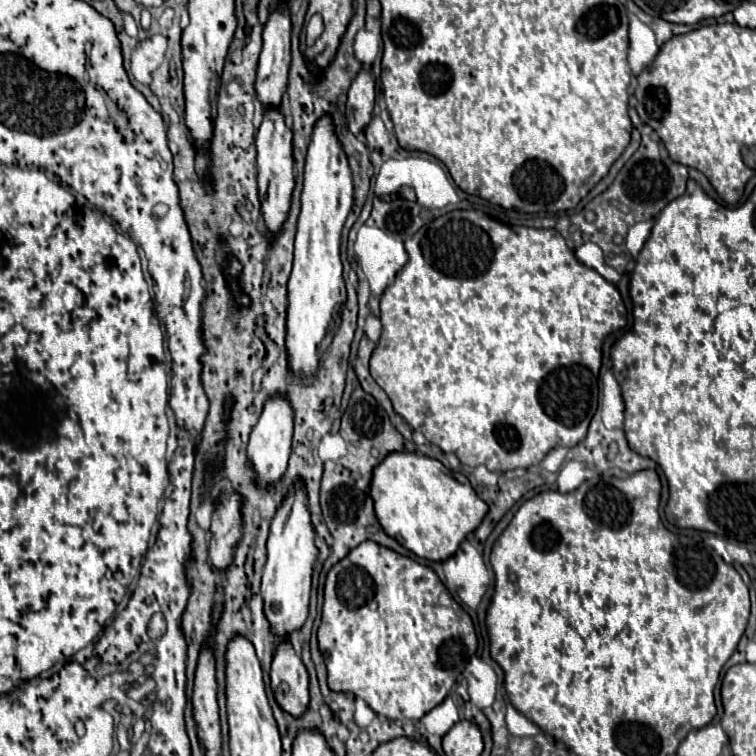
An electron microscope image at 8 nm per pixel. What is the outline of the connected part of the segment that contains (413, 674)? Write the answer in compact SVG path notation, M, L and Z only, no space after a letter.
M364 541L358 547L354 547L344 559L340 559L336 565L332 565L332 569L326 575L322 623L318 627L318 647L320 647L320 653L324 657L326 669L328 669L328 687L332 691L352 693L354 697L364 699L376 715L384 715L388 719L414 719L414 721L418 721L430 709L434 709L436 705L440 705L446 699L446 695L450 693L458 675L462 673L462 669L466 667L470 657L476 653L478 641L476 641L476 631L474 631L470 615L452 599L452 595L448 595L448 589L444 587L444 583L438 579L438 575L430 567L420 565L414 559L400 555L400 553L388 549L388 547L382 547L374 541Z

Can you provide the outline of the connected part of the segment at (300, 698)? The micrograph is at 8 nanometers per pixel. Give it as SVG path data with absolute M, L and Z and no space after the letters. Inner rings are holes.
M280 641L274 651L270 685L276 703L290 715L304 715L308 709L308 673L290 641Z

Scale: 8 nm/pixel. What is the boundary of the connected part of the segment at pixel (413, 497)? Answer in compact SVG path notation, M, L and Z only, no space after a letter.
M392 451L392 455L386 455L384 461L372 469L370 495L374 499L374 511L384 533L394 537L408 551L430 561L444 561L448 555L454 555L464 537L480 525L488 511L488 505L478 499L466 475L446 469L438 459L410 451Z

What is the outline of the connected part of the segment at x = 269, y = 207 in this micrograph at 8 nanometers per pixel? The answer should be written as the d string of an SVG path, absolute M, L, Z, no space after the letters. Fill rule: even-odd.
M266 109L262 125L256 135L256 149L258 149L258 197L262 217L266 221L266 235L274 237L290 211L290 197L294 189L294 159L292 159L292 131L284 125L284 115L280 109Z

